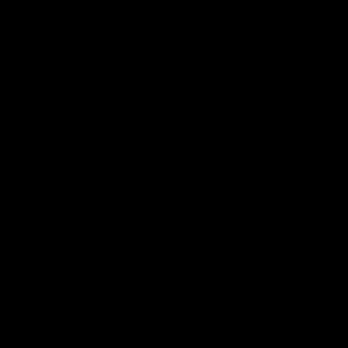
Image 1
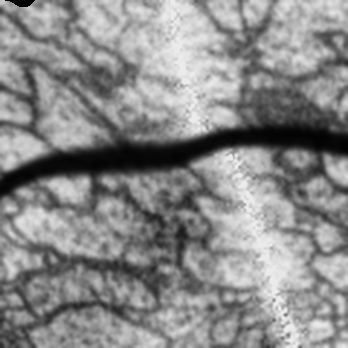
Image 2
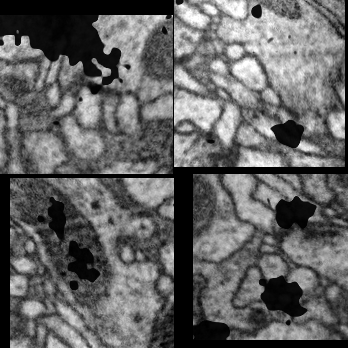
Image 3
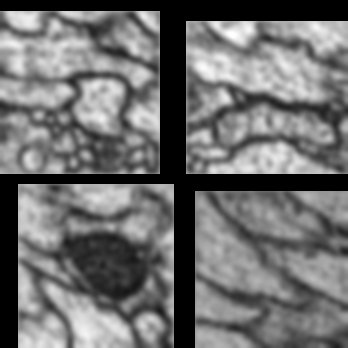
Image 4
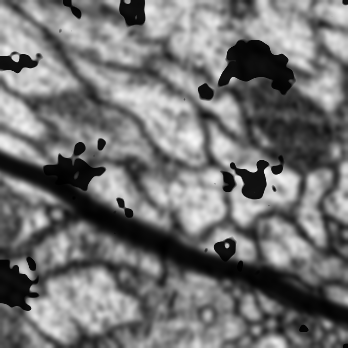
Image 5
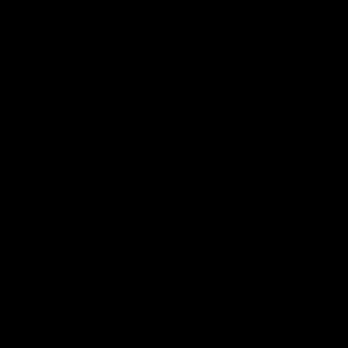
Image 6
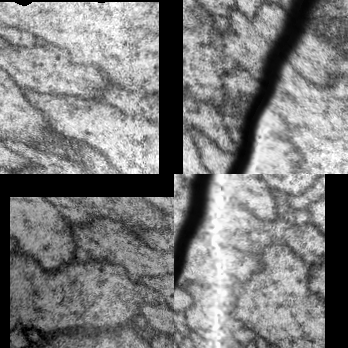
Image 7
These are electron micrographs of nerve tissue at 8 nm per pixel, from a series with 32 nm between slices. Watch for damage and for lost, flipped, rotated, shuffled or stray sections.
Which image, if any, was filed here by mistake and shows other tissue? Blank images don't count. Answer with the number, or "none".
3

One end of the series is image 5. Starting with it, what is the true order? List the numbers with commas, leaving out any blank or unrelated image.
5, 7, 4, 2

